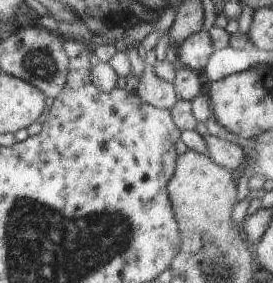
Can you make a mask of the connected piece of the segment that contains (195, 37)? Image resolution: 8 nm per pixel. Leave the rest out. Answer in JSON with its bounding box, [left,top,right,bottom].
[177,29,215,74]

